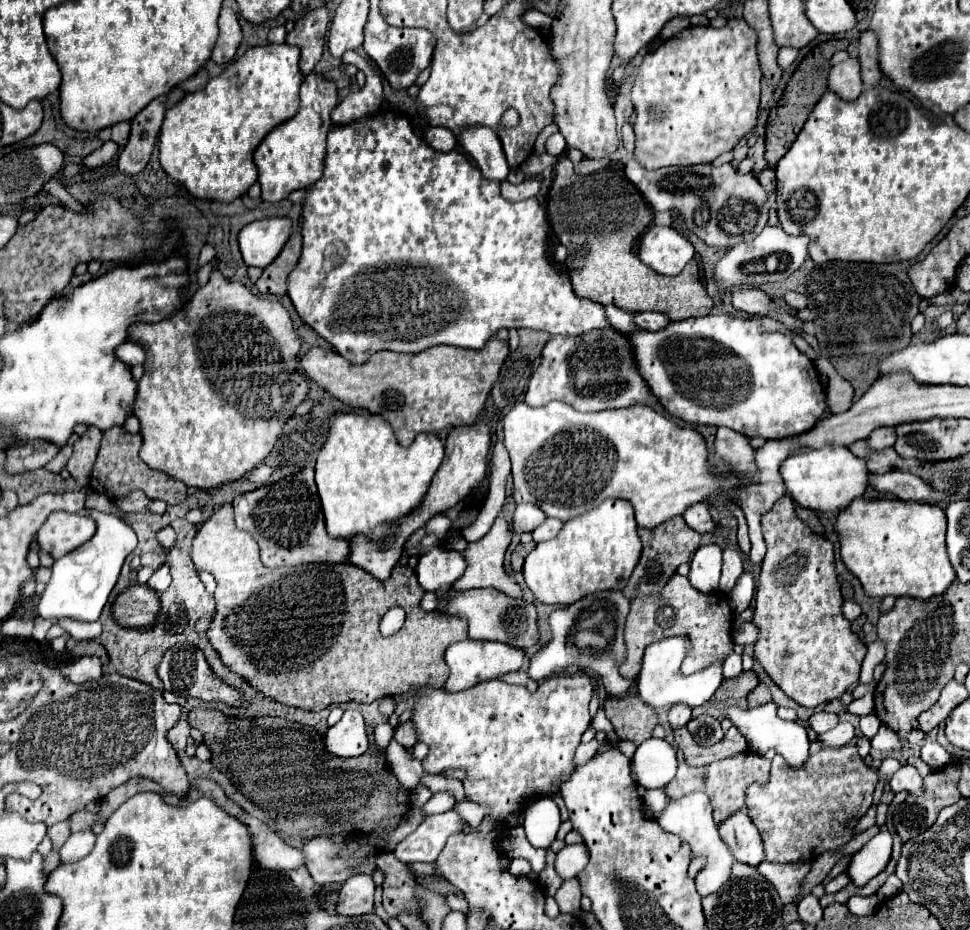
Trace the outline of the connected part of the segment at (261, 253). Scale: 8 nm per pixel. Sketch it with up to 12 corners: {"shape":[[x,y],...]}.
{"shape":[[263,218],[241,228],[247,266],[265,268],[291,234],[289,218]]}

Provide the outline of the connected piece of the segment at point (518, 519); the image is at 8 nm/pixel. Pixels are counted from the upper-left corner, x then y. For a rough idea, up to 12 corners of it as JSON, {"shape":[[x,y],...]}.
{"shape":[[519,504],[513,532],[531,532],[547,516],[535,504]]}

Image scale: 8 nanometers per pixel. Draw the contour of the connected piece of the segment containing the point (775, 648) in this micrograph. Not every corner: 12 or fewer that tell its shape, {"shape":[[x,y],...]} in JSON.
{"shape":[[787,496],[807,568],[761,568],[755,658],[797,704],[859,682],[833,544]]}

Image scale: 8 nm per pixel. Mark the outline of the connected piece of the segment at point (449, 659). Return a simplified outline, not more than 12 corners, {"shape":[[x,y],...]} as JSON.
{"shape":[[455,642],[447,692],[517,672],[523,650],[503,642]]}

